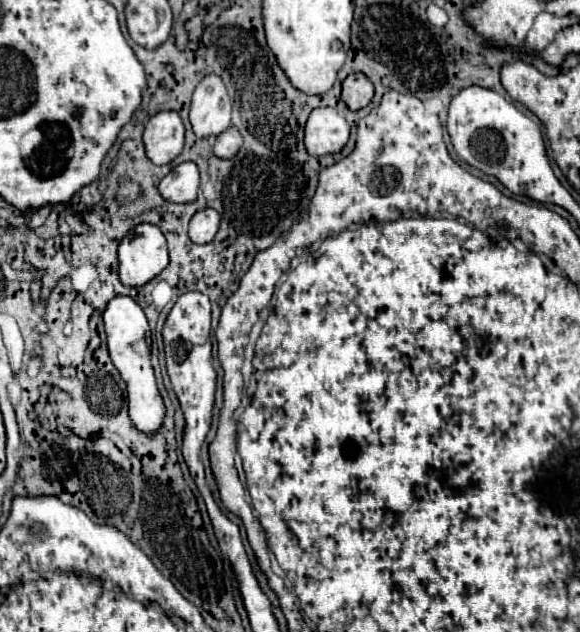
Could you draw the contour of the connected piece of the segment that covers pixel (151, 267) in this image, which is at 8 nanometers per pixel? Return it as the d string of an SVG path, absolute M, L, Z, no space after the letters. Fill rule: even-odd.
M141 223L119 245L119 281L139 287L157 277L169 263L167 241L157 225Z

